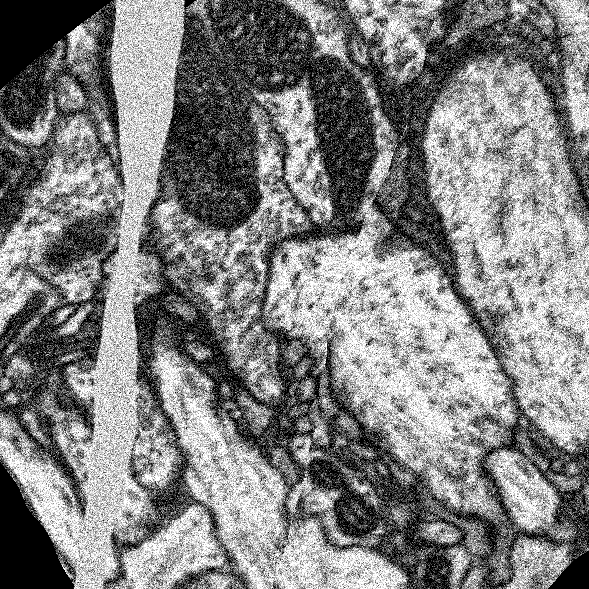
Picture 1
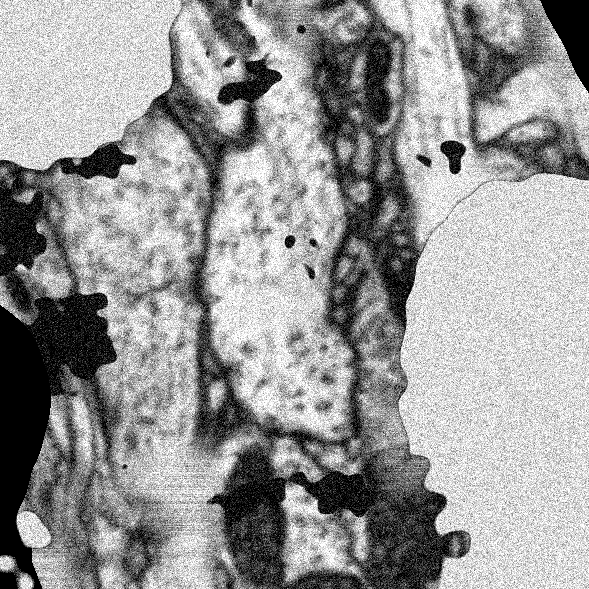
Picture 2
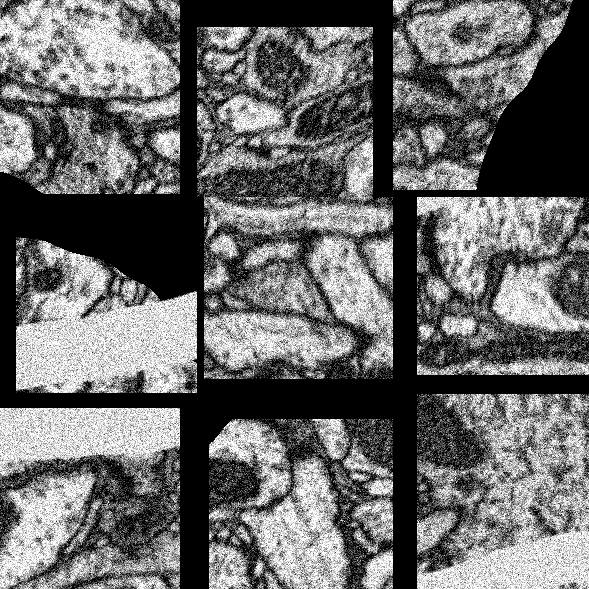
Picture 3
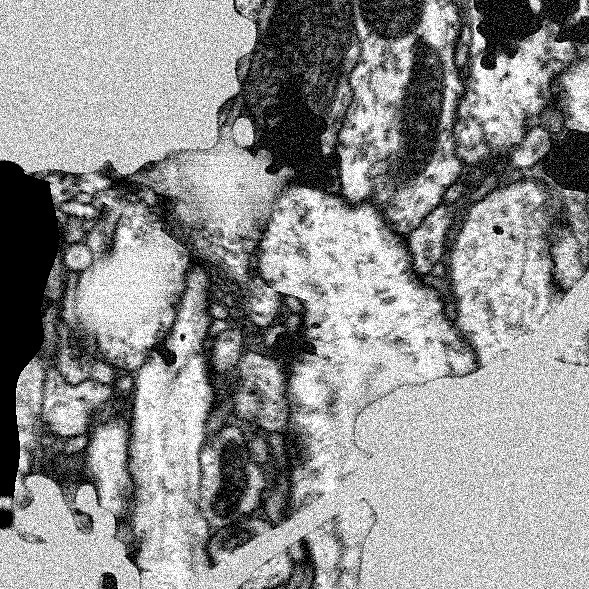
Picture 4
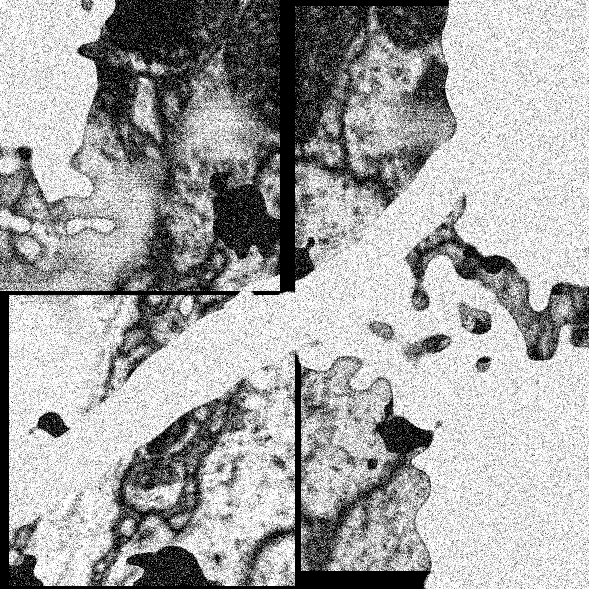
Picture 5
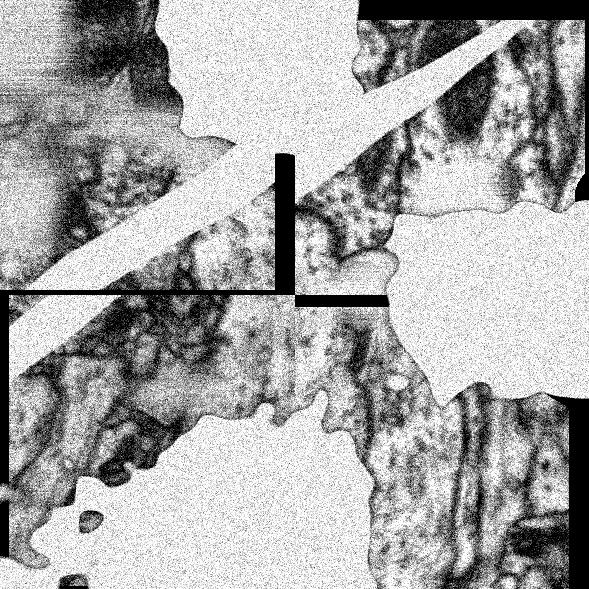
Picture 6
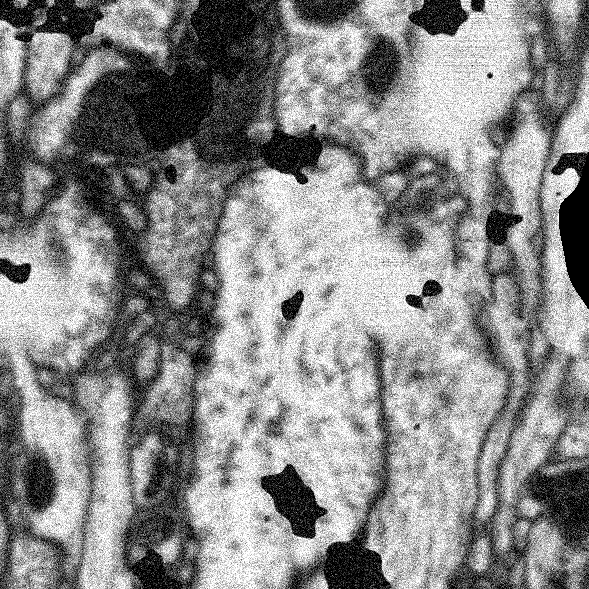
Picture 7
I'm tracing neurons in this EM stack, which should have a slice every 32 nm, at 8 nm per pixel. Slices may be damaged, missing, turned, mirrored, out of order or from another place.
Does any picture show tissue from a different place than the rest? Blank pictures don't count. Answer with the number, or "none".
3

